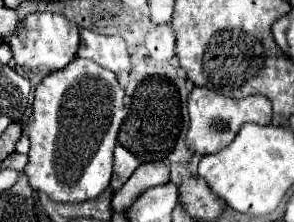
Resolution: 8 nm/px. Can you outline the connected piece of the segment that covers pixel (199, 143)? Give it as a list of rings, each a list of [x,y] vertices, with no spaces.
[[[195,86],[189,92],[189,132],[187,132],[187,146],[199,154],[215,154],[229,146],[237,136],[239,128],[247,122],[255,124],[269,124],[271,122],[271,102],[265,96],[247,96],[247,98],[225,98],[217,92],[211,92],[203,86]]]

